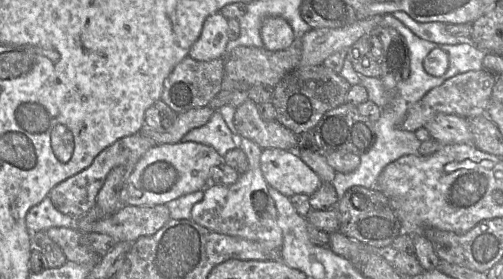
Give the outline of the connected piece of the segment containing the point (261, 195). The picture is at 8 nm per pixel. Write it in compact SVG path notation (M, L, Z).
M240 136L240 148L245 153L248 170L228 186L208 184L203 189L204 197L191 210L191 220L219 234L244 238L264 243L269 248L281 249L282 231L277 223L277 209L268 192L267 184L260 169L262 148L255 142Z

